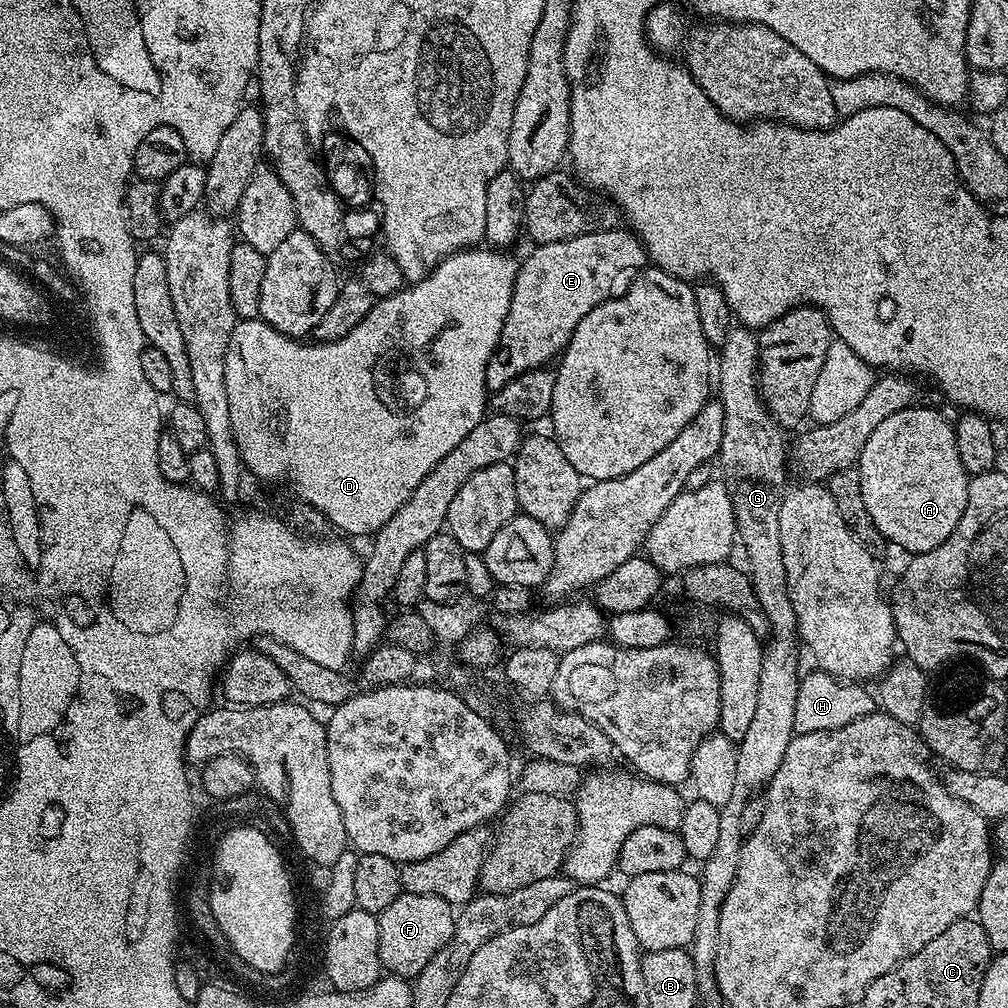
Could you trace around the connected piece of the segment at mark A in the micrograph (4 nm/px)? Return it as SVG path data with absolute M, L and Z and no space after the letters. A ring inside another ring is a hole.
M920 407L903 408L898 410L898 414L890 414L890 418L882 421L874 429L874 434L870 434L866 446L862 446L858 461L866 514L870 514L874 526L878 526L889 545L897 544L905 548L908 554L934 550L934 546L942 546L942 542L950 538L954 526L958 526L958 518L962 518L962 510L966 510L970 479L958 456L953 421L948 421L942 413L932 408Z

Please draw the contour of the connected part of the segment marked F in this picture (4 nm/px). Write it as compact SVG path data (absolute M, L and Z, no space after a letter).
M404 892L378 916L378 954L385 973L415 978L450 942L456 929L453 905L437 896L419 896Z

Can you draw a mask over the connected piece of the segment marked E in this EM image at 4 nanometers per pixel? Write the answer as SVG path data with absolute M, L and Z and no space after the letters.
M623 227L605 232L587 232L578 238L562 242L537 244L531 250L533 252L525 260L519 261L514 294L510 298L510 310L506 314L502 334L494 346L494 354L490 354L490 362L486 366L486 386L489 393L497 392L502 386L506 386L506 382L524 372L543 368L549 362L555 361L568 347L578 322L582 322L582 318L586 318L586 314L590 314L594 306L613 295L612 287L615 286L620 272L626 271L627 268L640 270L649 263L643 242L636 237L635 232Z

